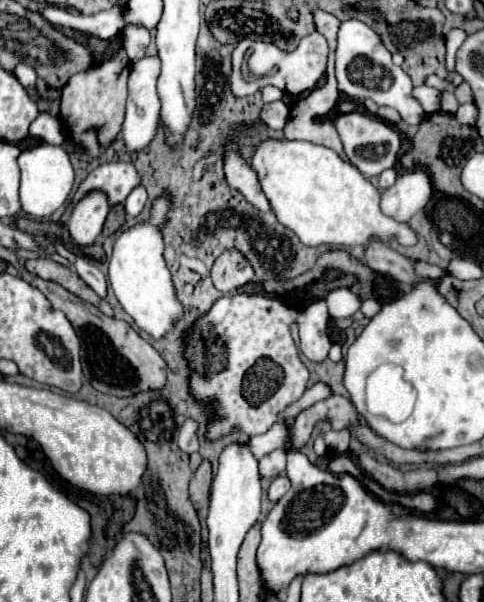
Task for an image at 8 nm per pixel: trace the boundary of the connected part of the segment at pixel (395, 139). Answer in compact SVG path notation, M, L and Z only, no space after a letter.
M351 112L351 114L337 116L335 118L335 128L337 128L339 136L341 136L341 142L343 142L343 148L345 148L347 156L349 156L349 160L353 162L353 166L357 166L357 170L365 178L379 176L383 170L397 164L403 140L401 140L399 132L393 126L385 124L383 120L375 120L375 116L369 116L369 114Z

